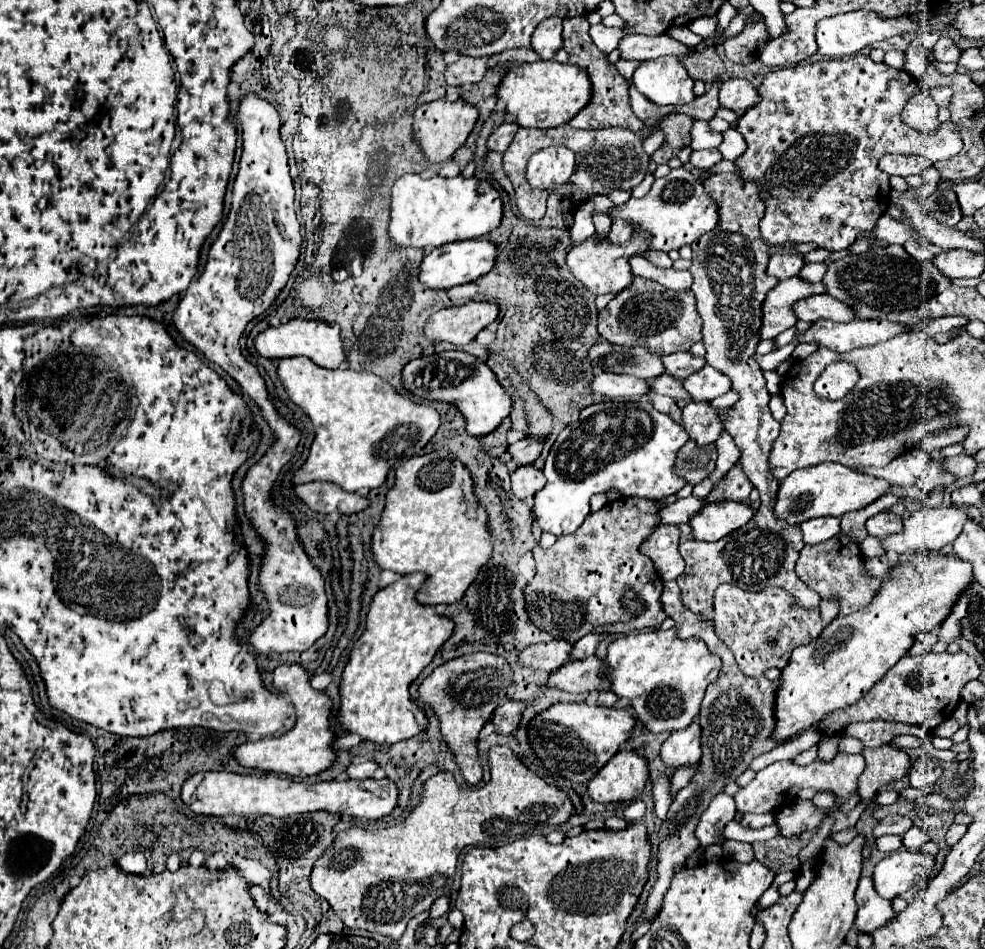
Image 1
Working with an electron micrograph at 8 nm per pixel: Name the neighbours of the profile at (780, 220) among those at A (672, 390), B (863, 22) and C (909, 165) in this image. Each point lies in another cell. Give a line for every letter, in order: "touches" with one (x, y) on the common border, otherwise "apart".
A: apart
B: touches (846, 57)
C: touches (900, 153)

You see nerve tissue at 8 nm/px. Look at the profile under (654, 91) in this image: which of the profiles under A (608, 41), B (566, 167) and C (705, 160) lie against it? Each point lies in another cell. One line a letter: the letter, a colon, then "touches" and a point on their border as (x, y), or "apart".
A: apart
B: apart
C: apart

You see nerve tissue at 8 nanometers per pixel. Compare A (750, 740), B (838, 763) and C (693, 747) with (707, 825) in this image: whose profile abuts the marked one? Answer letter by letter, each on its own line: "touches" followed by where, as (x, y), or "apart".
A: touches (699, 819)
B: touches (734, 803)
C: apart

